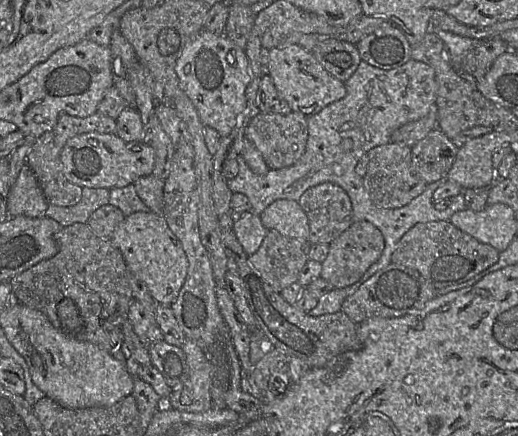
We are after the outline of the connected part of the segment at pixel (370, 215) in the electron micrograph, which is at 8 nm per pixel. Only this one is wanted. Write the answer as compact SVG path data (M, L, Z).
M410 59L400 67L385 70L361 60L353 75L346 81L346 95L320 112L308 118L308 140L302 157L292 166L269 169L265 175L257 175L238 156L239 172L227 185L232 193L241 193L249 198L252 214L261 215L274 201L287 199L299 201L309 188L324 182L334 183L348 194L353 210L353 222L369 221L383 234L385 247L381 257L372 264L359 281L341 289L332 289L323 295L308 314L320 316L341 311L344 300L376 272L391 262L391 255L403 235L418 223L449 221L454 213L466 209L464 190L450 198L450 204L442 211L435 209L433 193L444 184L438 180L429 185L416 198L400 208L386 209L376 206L364 188L363 177L355 172L360 158L374 147L390 142L392 133L400 126L426 116L436 106L437 82L434 70L426 63Z

